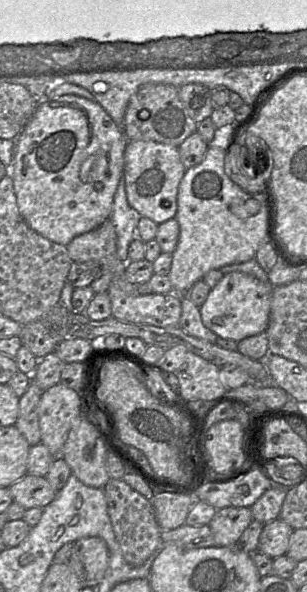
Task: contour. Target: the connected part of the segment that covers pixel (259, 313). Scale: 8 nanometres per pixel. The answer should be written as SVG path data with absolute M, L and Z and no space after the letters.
M234 271L225 274L210 289L206 300L199 307L202 323L218 337L236 342L265 332L269 321L273 287L270 281L261 282L243 272Z

